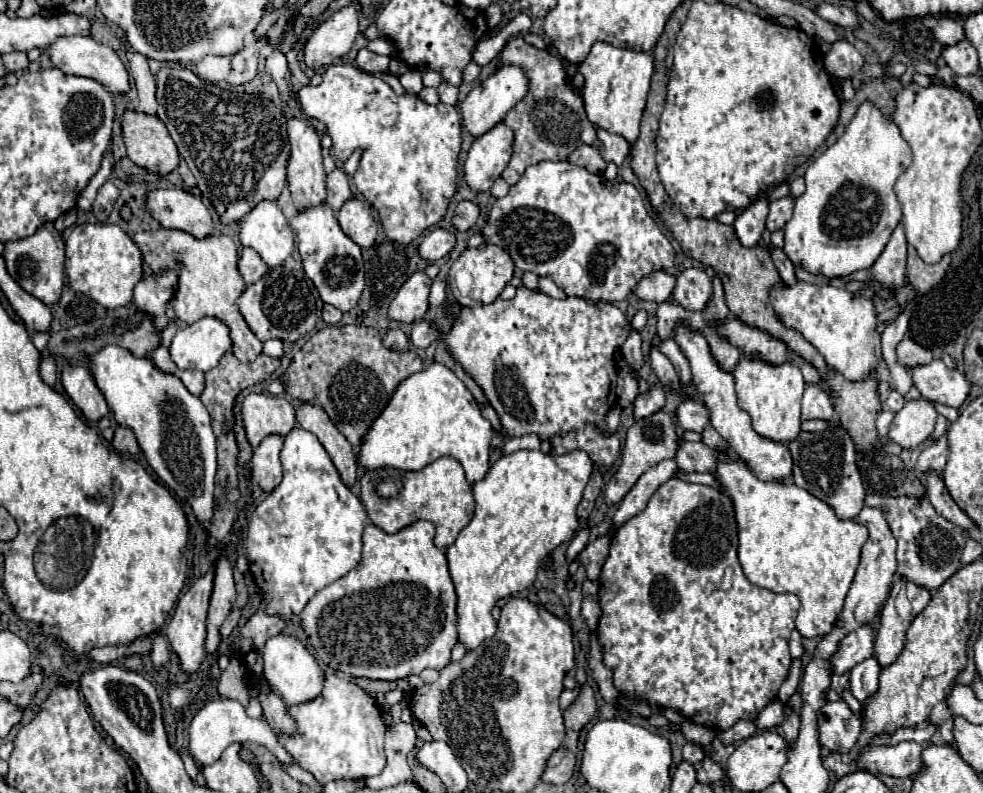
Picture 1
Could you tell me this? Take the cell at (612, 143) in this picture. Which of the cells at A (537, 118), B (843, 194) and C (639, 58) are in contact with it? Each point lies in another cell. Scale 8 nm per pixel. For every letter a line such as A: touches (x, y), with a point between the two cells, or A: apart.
A: touches (596, 136)
B: apart
C: touches (615, 133)

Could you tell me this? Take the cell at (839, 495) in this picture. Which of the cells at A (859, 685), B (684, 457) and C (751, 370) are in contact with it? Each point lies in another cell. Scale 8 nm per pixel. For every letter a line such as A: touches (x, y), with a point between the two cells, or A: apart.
A: apart
B: apart
C: touches (795, 439)

